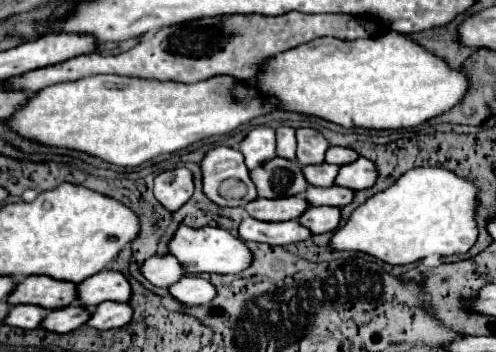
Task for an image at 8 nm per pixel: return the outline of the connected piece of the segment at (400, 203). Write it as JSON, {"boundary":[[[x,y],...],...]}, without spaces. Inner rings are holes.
{"boundary":[[[440,167],[410,169],[408,173],[404,173],[404,177],[400,177],[394,185],[390,185],[384,193],[376,193],[364,205],[356,207],[352,211],[350,219],[346,221],[346,225],[336,229],[328,247],[332,251],[360,251],[360,253],[372,255],[384,263],[390,263],[390,265],[408,265],[408,263],[420,261],[428,255],[448,257],[454,253],[466,253],[478,239],[476,221],[474,221],[474,209],[478,207],[476,193],[478,191],[472,181],[460,179],[458,175],[454,175],[446,169],[440,169]]]}

